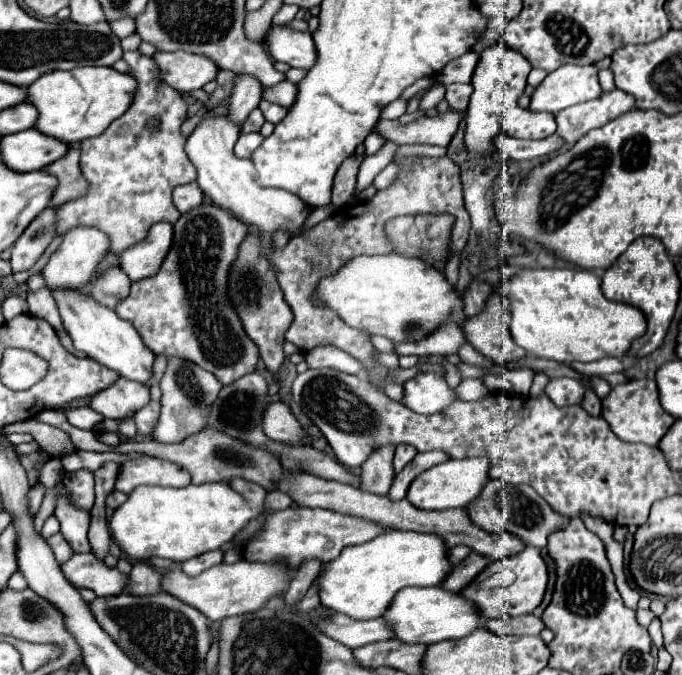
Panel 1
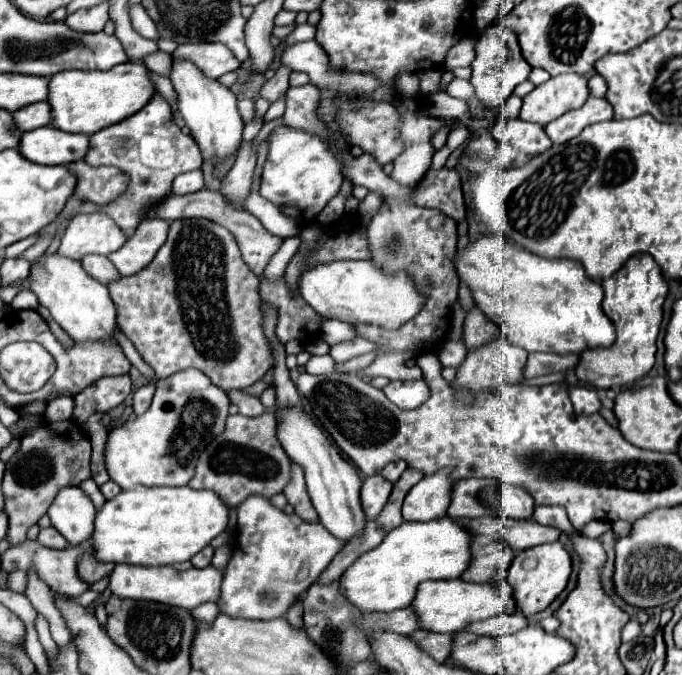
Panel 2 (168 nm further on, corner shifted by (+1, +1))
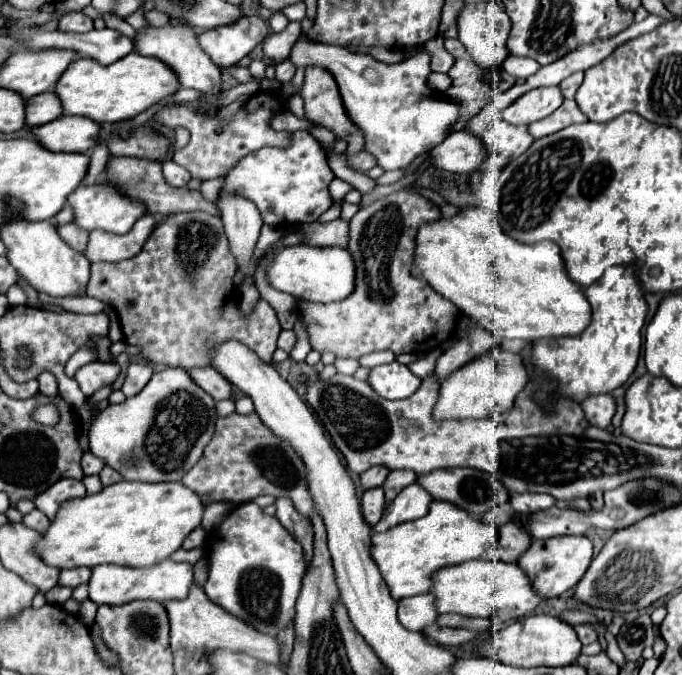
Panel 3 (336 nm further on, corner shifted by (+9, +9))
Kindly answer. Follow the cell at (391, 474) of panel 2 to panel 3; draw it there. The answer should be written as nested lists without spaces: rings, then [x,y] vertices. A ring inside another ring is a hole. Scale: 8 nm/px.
[[[370,467],[368,471],[364,471],[360,475],[362,481],[362,489],[372,489],[372,487],[380,487],[384,483],[384,479],[388,477],[390,469],[388,467]]]

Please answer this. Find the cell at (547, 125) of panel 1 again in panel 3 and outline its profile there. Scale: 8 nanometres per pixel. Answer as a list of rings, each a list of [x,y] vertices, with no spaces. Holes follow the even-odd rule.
[[[496,119],[486,129],[482,141],[488,147],[488,159],[482,169],[488,175],[496,175],[504,165],[520,157],[532,145],[534,137],[528,133],[526,125],[512,125]]]

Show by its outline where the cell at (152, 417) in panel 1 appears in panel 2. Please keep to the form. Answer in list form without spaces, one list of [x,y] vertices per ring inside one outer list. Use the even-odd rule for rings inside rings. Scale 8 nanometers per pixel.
[[[148,383],[148,385],[142,385],[140,389],[136,389],[134,397],[132,397],[132,407],[134,407],[134,413],[136,415],[142,415],[148,407],[150,407],[150,401],[154,397],[154,383]]]

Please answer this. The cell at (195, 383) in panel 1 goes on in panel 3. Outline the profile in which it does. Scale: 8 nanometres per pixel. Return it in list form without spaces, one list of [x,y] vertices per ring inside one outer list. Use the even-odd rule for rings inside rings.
[[[186,369],[156,371],[138,395],[126,399],[120,405],[108,405],[100,411],[90,427],[90,451],[108,467],[120,471],[126,481],[180,481],[182,475],[190,471],[202,457],[202,451],[214,433],[216,419],[216,401],[194,383]]]

